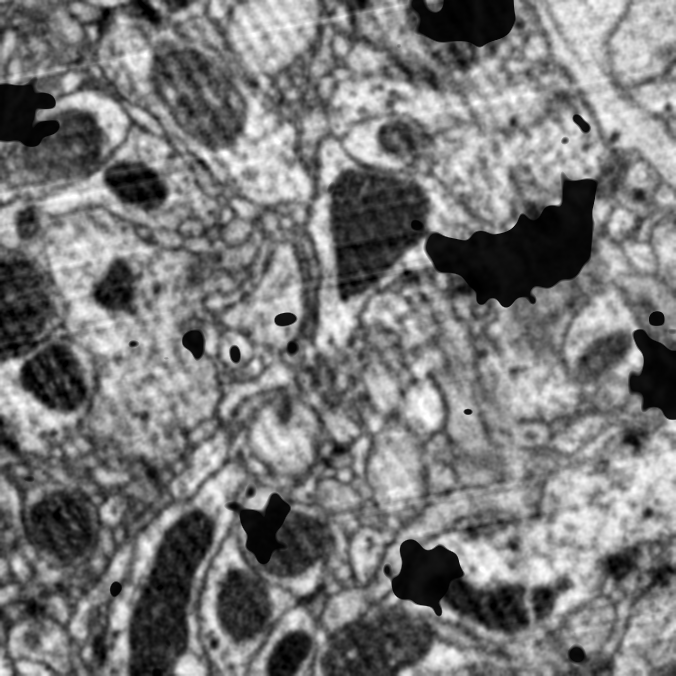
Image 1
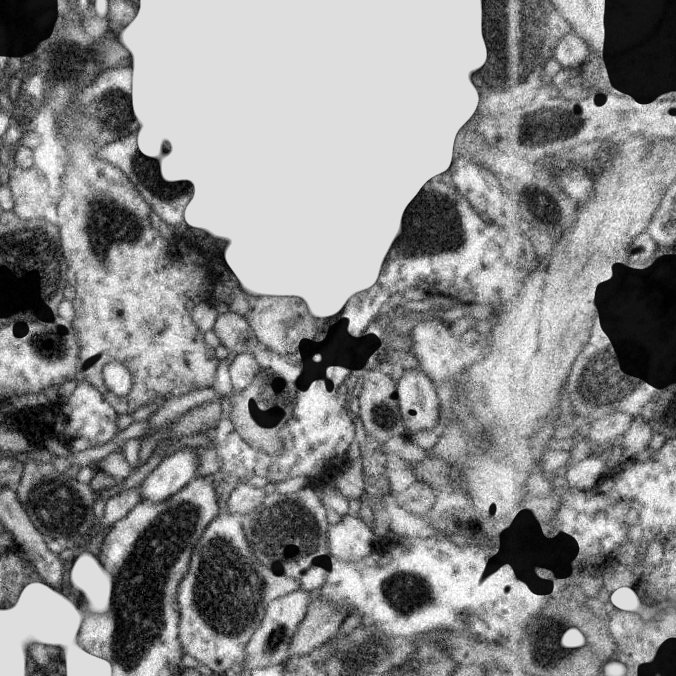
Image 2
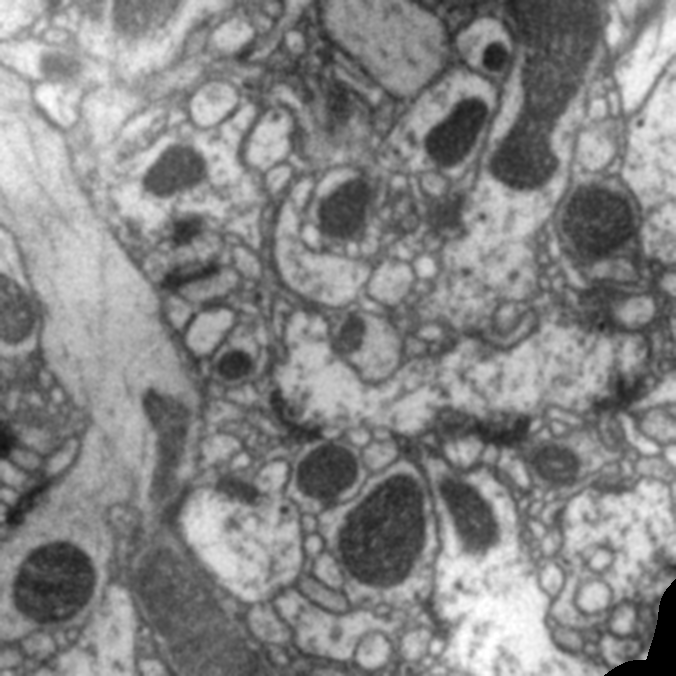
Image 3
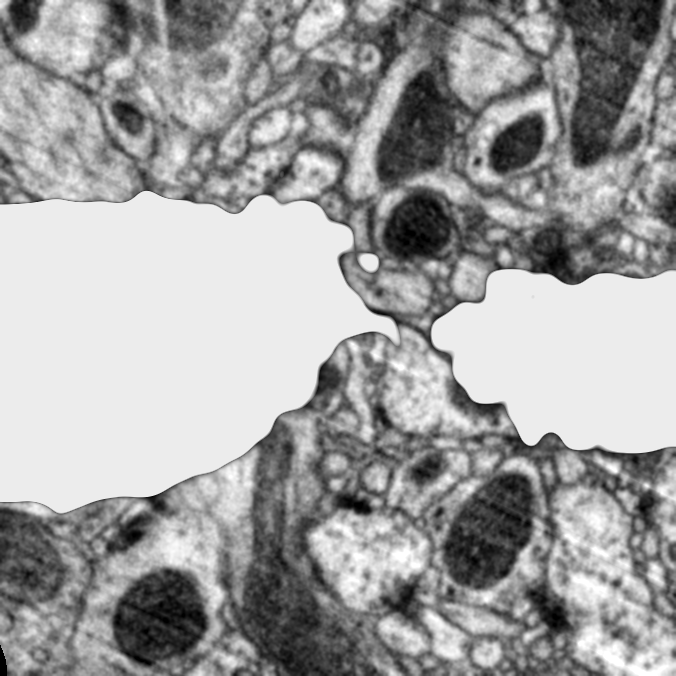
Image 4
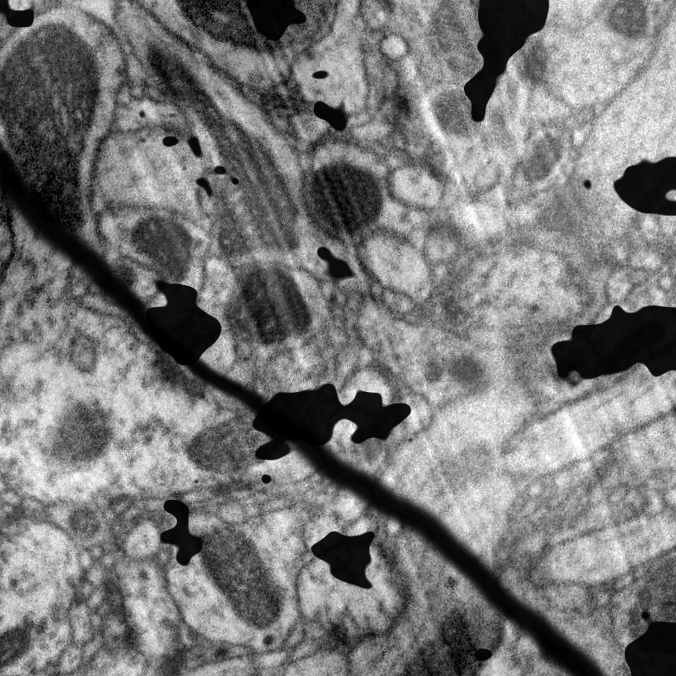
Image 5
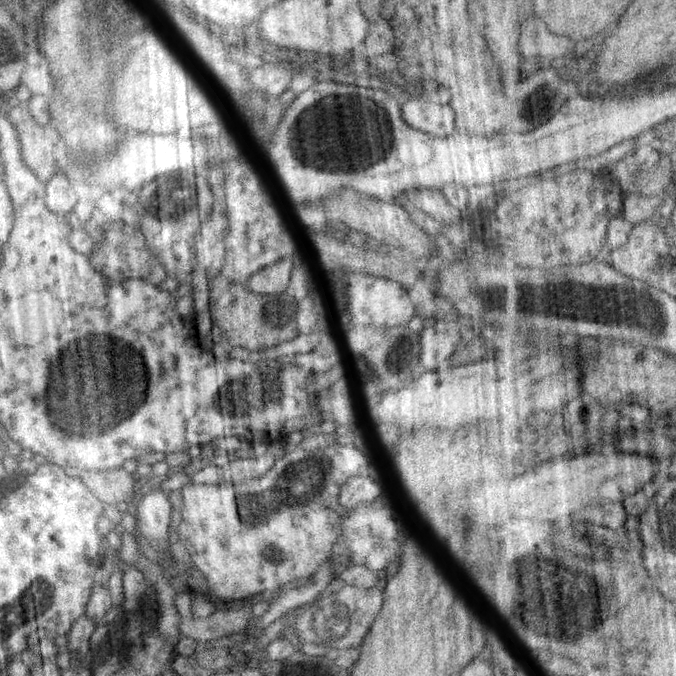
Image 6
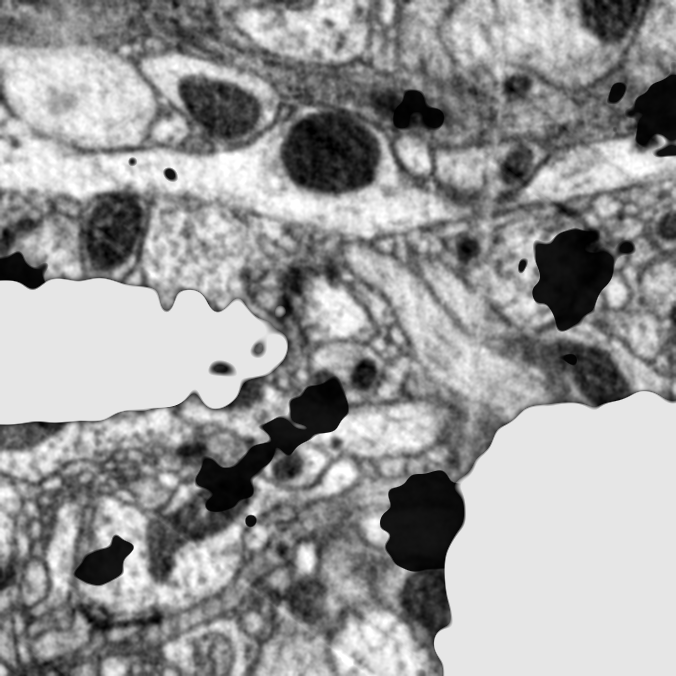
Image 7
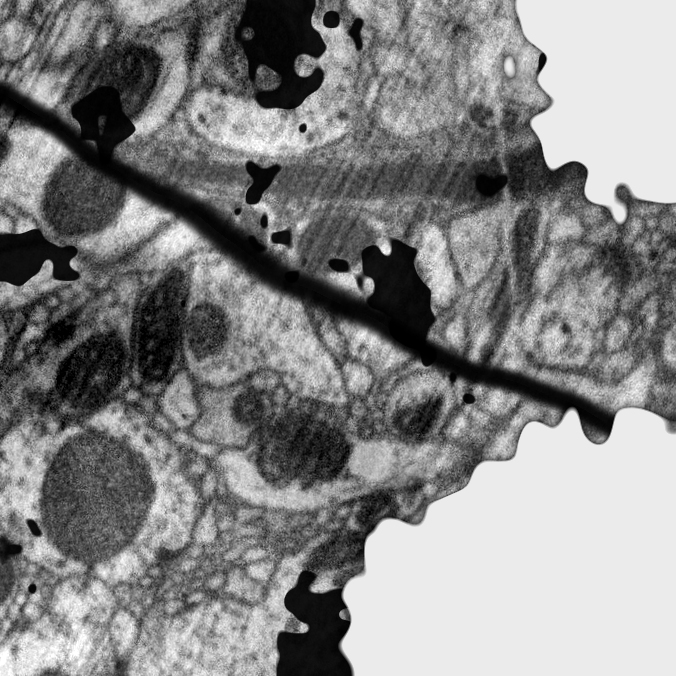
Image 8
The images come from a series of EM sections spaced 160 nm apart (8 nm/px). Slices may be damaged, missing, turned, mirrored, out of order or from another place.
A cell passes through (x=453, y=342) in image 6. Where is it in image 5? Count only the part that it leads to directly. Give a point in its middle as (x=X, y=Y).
(x=415, y=412)

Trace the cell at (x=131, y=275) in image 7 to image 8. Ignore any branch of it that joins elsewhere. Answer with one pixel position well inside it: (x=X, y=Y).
(x=178, y=401)

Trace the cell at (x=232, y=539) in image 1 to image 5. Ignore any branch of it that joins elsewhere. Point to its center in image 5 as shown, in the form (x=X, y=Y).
(x=236, y=583)

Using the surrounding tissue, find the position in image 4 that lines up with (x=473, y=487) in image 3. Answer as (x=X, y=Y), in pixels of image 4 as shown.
(x=571, y=475)

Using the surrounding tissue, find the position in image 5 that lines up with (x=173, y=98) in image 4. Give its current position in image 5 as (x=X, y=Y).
(x=500, y=142)

